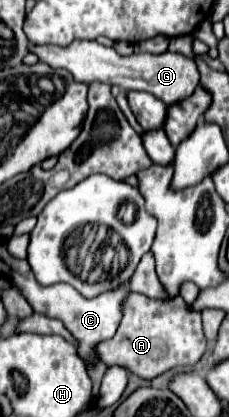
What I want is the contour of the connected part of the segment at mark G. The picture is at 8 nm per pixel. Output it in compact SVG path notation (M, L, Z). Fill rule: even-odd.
M74 40L74 44L68 46L36 46L28 44L28 52L36 54L40 62L52 66L52 68L64 68L68 70L74 80L90 84L90 82L106 82L106 84L116 84L124 92L128 90L142 90L154 94L158 100L162 100L166 106L182 102L186 96L190 96L198 82L200 74L196 68L196 62L192 58L186 58L182 54L174 52L162 52L162 54L130 54L130 56L120 56L114 48L106 48L94 40Z

